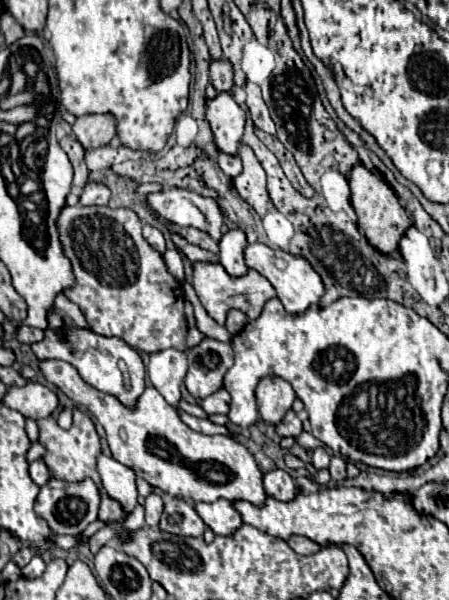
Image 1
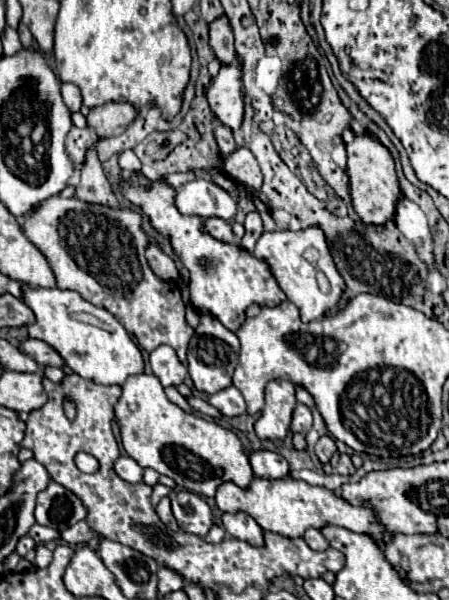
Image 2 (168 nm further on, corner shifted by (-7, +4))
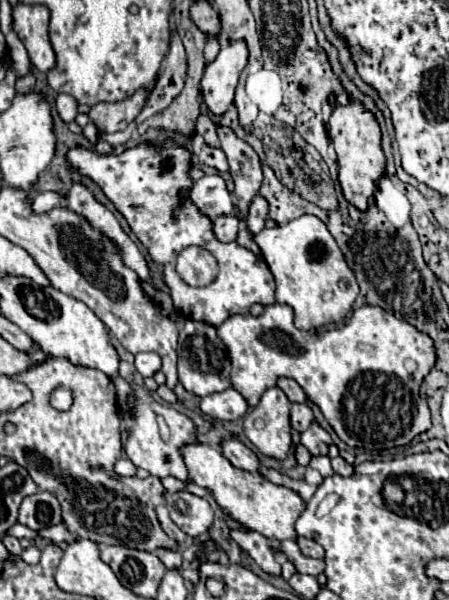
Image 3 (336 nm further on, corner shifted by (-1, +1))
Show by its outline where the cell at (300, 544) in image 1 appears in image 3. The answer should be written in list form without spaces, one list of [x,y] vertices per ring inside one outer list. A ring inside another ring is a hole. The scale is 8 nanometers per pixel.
[[[297,537],[297,545],[299,545],[301,553],[303,553],[303,555],[307,555],[307,557],[313,557],[313,559],[323,559],[323,557],[325,557],[325,551],[323,551],[323,547],[321,547],[319,543],[311,541],[311,539]]]

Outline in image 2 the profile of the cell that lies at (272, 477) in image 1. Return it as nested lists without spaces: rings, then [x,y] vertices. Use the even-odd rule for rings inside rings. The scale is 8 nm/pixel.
[[[259,450],[249,456],[249,462],[251,462],[253,474],[259,478],[279,480],[279,478],[289,476],[289,462],[281,454],[275,454],[269,450]]]

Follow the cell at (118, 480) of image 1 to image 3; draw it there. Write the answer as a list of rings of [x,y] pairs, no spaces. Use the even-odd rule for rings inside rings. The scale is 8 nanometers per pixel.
[[[119,459],[115,463],[115,473],[121,477],[131,477],[131,475],[135,475],[135,471],[137,471],[137,467],[129,459]]]

